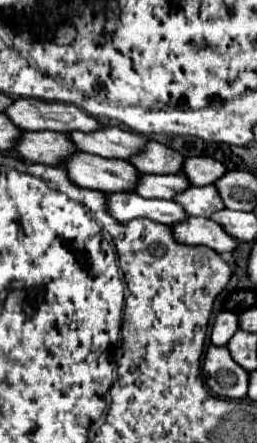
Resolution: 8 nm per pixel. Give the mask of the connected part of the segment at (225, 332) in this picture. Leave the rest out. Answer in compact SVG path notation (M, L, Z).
M222 312L214 320L214 328L210 334L210 340L214 346L226 346L228 340L240 330L238 326L238 316L232 312Z

